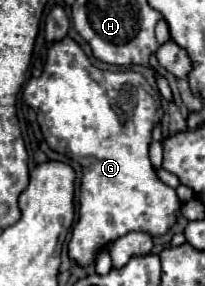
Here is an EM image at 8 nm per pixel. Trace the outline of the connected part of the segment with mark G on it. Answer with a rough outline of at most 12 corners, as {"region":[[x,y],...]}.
{"region":[[67,36],[25,84],[55,152],[83,166],[69,256],[165,234],[149,162],[157,94]]}

